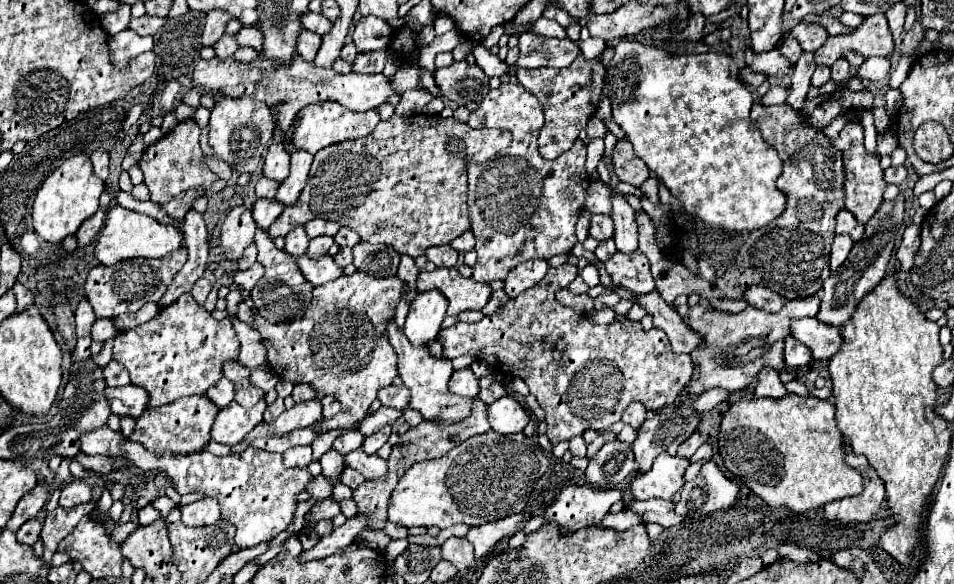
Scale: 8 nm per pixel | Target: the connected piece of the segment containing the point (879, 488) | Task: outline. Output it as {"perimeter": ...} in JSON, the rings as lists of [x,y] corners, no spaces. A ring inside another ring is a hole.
{"perimeter":[[[845,445],[845,463],[861,473],[865,481],[865,489],[859,495],[827,503],[823,507],[825,515],[829,521],[841,521],[841,523],[869,521],[885,499],[885,485],[877,475],[877,471],[869,465],[869,461],[861,455],[853,455],[849,445]]]}

